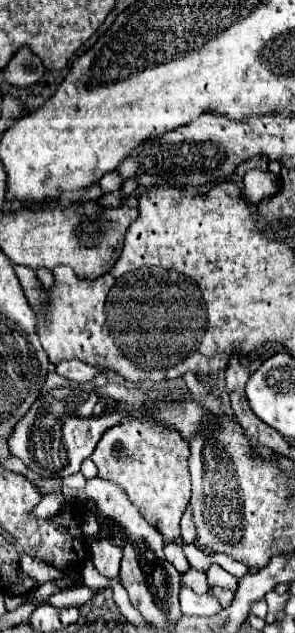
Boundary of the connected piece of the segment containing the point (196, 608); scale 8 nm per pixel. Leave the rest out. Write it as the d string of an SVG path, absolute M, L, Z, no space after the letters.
M181 586L179 602L181 602L181 612L189 616L211 616L211 614L215 616L215 612L221 610L221 604L213 594L207 592L199 596L191 588L185 588L185 586Z

